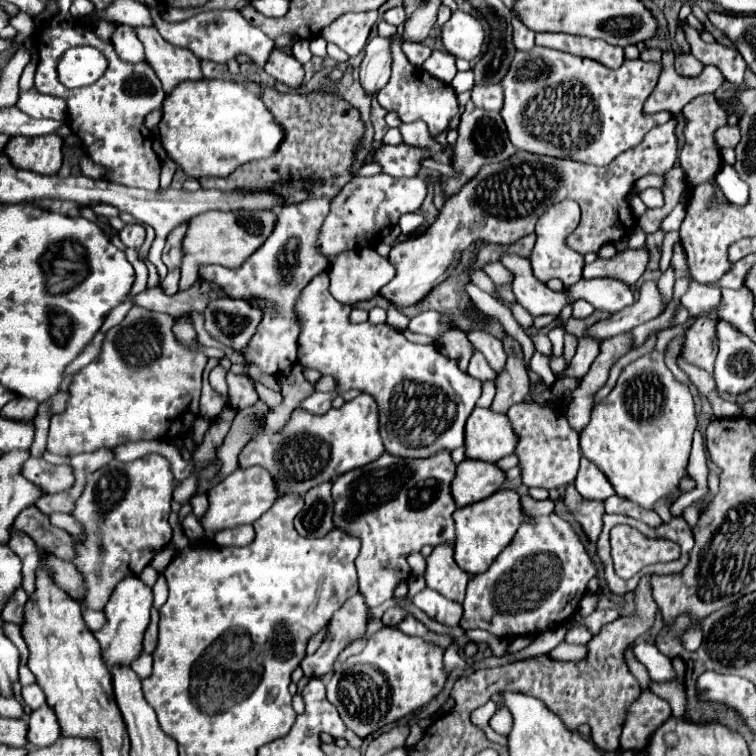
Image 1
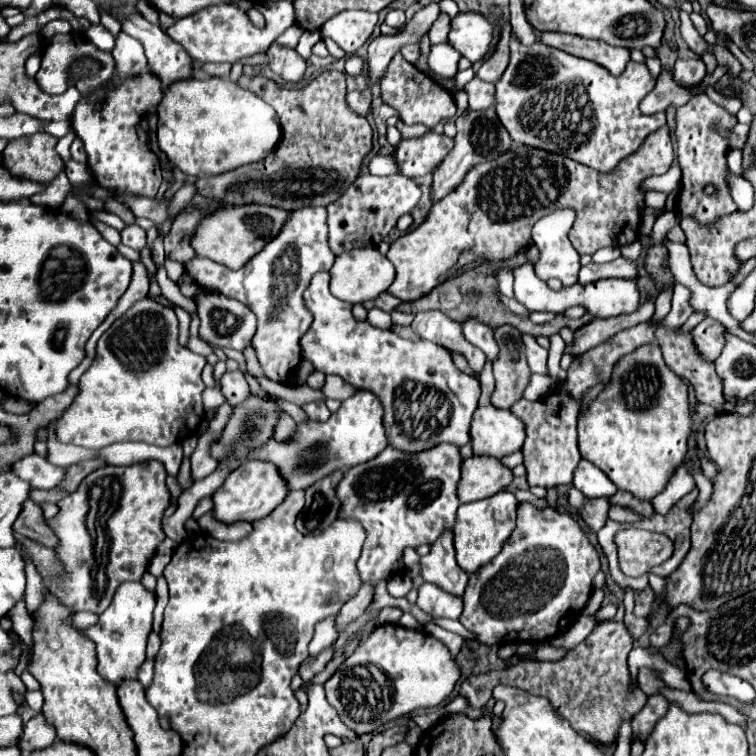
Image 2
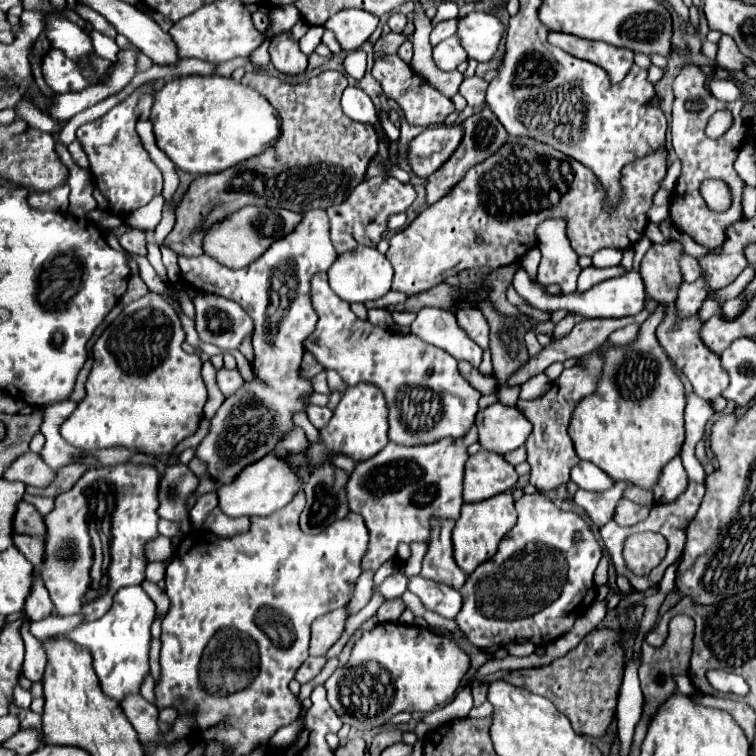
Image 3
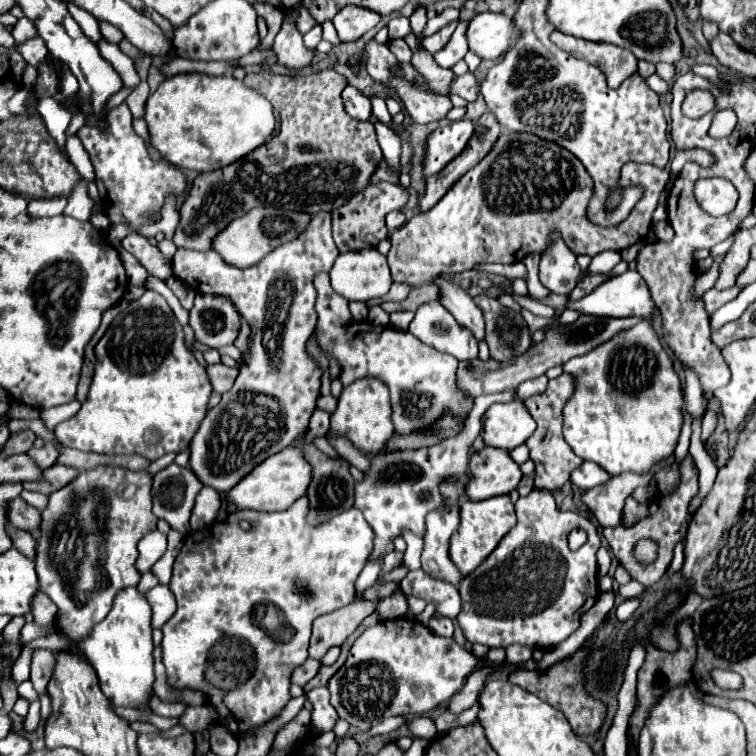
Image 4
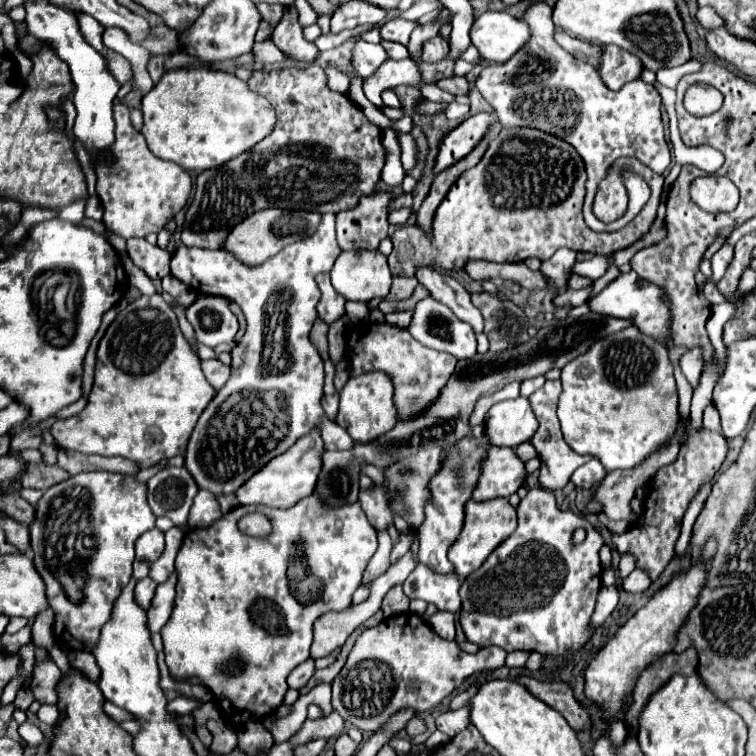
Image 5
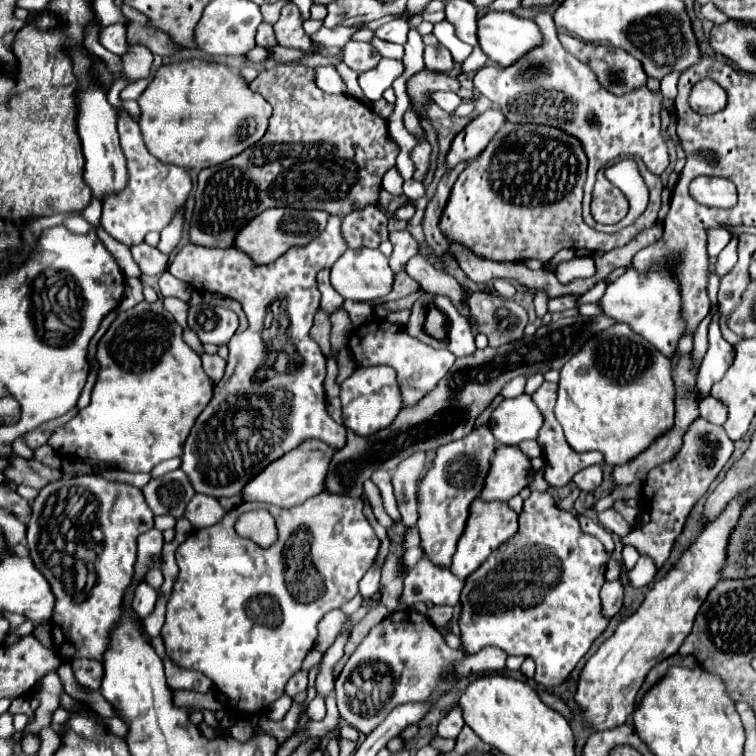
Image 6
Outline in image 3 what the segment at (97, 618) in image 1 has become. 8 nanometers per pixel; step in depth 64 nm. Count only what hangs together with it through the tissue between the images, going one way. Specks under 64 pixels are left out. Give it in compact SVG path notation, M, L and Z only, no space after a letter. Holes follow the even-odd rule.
M76 614L76 616L48 616L40 622L32 622L30 626L30 632L36 636L36 638L48 638L48 636L54 636L54 634L64 634L64 632L70 632L72 628L78 628L80 624L84 622L84 616Z

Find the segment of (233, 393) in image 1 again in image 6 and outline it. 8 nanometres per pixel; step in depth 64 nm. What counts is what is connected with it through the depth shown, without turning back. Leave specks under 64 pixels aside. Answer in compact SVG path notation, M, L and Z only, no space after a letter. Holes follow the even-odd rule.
M202 354L202 366L204 372L208 374L208 378L212 380L212 384L218 384L224 378L224 370L226 370L226 360L222 360L220 356L212 356L212 354Z

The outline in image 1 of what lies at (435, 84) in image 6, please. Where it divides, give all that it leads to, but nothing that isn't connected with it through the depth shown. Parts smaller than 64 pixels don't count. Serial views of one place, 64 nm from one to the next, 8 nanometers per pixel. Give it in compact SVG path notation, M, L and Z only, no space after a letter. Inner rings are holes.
M500 84L492 86L474 86L472 88L472 100L476 106L490 110L490 112L500 112L504 106L504 90Z

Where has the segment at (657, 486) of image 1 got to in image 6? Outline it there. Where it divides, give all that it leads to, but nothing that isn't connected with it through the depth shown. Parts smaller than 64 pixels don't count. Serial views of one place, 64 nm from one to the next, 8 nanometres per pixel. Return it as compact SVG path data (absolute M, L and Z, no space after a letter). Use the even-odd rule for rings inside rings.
M616 324L608 332L588 340L584 348L568 360L560 372L560 390L556 402L556 418L564 428L566 442L576 452L598 450L604 454L608 466L622 466L642 454L656 438L672 430L674 424L674 400L676 388L672 380L672 366L666 356L660 354L646 338L632 332L628 324Z

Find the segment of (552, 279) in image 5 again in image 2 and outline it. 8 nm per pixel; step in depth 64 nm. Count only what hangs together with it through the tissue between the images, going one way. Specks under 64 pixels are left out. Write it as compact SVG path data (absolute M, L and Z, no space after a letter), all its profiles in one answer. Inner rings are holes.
M555 209L534 225L532 239L540 252L540 258L534 264L534 268L536 268L536 276L540 280L558 278L558 280L562 280L562 284L576 284L578 282L580 256L578 256L578 252L572 248L572 244L568 240L568 234L574 224L574 220L576 220L576 212L573 209Z

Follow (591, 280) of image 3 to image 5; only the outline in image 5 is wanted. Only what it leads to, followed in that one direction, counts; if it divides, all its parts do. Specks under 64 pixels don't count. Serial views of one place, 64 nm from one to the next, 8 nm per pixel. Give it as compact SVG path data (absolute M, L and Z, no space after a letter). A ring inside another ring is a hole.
M586 286L586 288L580 288L580 290L566 290L566 292L558 294L558 298L554 302L560 304L560 306L564 306L564 304L580 306L580 304L584 304L588 300L590 294L592 294L592 286Z

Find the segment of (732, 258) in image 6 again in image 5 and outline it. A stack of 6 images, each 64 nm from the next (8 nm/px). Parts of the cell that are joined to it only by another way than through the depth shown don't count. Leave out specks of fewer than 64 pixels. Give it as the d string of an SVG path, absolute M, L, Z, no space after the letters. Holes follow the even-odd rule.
M722 246L714 256L712 256L712 276L710 282L716 284L724 272L726 272L726 264L732 260L732 246Z

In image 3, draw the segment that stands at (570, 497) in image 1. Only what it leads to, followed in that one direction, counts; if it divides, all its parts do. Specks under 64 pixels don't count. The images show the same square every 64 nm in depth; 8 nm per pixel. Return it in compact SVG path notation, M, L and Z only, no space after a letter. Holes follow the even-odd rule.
M614 484L612 490L608 492L584 492L584 490L576 490L574 494L574 504L584 508L588 518L594 522L594 526L604 526L606 522L612 520L616 502L622 498L622 490L626 488L626 484Z

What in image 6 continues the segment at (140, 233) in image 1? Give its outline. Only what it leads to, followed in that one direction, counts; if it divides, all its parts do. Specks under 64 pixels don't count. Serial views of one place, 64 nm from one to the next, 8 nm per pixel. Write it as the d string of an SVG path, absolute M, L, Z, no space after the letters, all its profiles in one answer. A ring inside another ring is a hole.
M146 242L136 244L136 246L130 246L130 252L132 252L134 262L140 266L142 274L146 274L146 276L164 274L166 268L168 268L168 258L170 256L164 254L164 252L160 252L154 246L148 246Z

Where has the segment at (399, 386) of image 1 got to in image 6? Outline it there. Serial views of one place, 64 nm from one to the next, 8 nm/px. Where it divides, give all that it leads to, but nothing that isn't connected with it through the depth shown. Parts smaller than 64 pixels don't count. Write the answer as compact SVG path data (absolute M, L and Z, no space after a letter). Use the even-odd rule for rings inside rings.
M322 270L318 274L318 290L321 293L320 309L329 315L343 305L344 299L330 284L330 270ZM372 320L352 332L350 350L354 354L358 368L386 364L392 366L398 374L398 384L402 392L404 406L416 406L436 384L448 374L454 364L454 355L446 349L428 348L424 342L408 336L404 328L386 320ZM316 438L304 440L298 448L290 450L288 454L284 454L278 460L274 460L272 464L268 464L268 468L264 468L264 472L260 472L260 476L254 476L254 480L250 480L244 486L242 500L244 502L266 502L266 504L274 504L280 508L292 508L312 496L320 494L324 490L324 472L328 472L332 454L334 454L334 450L328 444L324 444L322 440L316 440Z

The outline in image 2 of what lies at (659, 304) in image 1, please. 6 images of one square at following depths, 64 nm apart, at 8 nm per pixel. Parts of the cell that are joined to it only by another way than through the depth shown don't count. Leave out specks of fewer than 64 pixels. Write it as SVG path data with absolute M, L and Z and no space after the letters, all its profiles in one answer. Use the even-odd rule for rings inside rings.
M648 298L646 302L642 302L638 306L636 312L620 314L620 316L612 316L612 318L594 318L590 324L586 324L574 332L574 346L566 348L566 352L572 356L588 352L590 348L612 338L614 334L618 334L626 328L632 328L636 324L648 322L652 318L652 314L654 314L654 300Z

